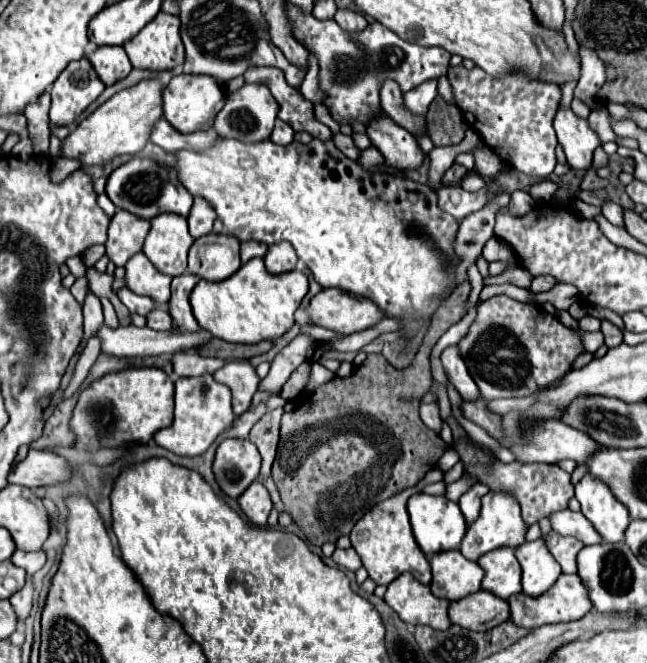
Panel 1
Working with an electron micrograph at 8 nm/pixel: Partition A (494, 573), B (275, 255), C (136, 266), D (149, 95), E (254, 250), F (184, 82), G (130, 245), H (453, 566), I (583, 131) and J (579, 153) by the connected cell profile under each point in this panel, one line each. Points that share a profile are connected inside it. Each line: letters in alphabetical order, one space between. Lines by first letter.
A
B
C
D
E
F
G
H
I J

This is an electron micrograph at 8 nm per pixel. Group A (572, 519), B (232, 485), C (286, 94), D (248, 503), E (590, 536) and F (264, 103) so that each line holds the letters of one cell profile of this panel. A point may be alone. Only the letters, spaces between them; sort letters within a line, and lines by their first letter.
A E
B
C
D
F

